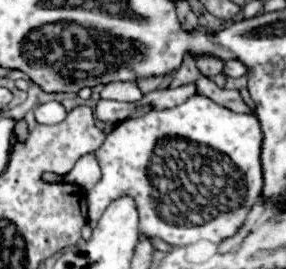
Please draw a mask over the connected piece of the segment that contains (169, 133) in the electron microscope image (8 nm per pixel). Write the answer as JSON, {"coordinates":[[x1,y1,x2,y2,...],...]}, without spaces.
{"coordinates":[[194,94,168,110,152,110,144,118,124,120,116,124,94,154,102,168,102,178,86,192,88,218,96,222,114,200,130,196,140,216,140,236,160,238,170,246,186,246,200,240,218,244,238,232,256,198,262,194,260,148,262,128,256,116,236,114,204,94]]}

